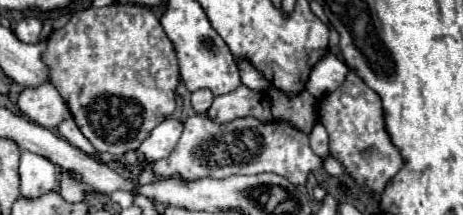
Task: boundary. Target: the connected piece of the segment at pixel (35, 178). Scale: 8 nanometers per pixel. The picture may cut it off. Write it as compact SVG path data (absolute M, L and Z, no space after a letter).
M21 152L19 176L25 198L37 198L57 188L57 166L33 152Z

